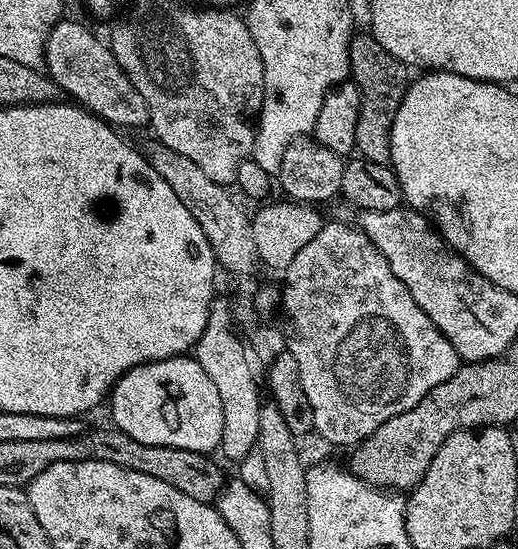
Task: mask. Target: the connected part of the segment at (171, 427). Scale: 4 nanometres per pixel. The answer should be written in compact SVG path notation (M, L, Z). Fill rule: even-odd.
M176 356L135 366L115 383L110 402L114 429L133 436L133 440L141 440L141 444L189 448L189 452L202 454L219 450L223 427L221 395L193 356Z

